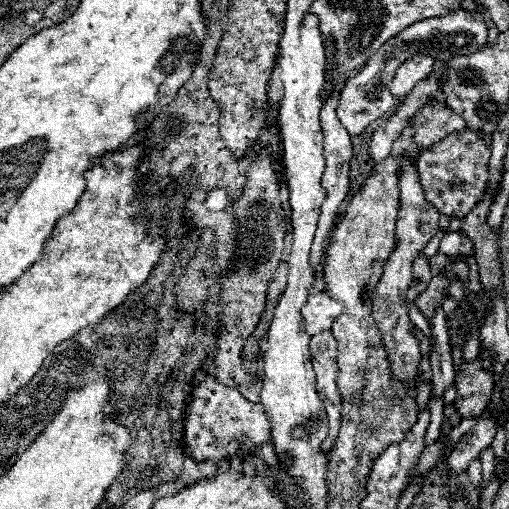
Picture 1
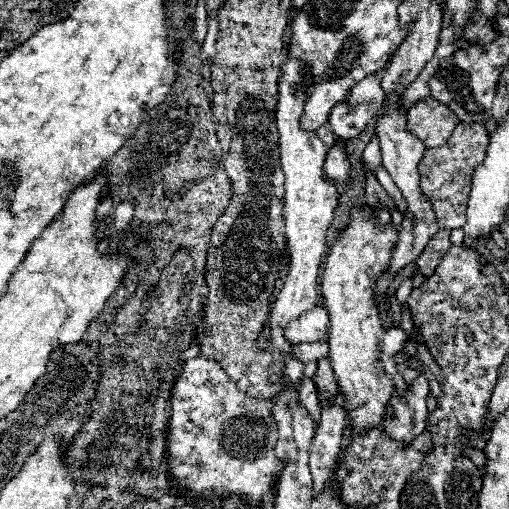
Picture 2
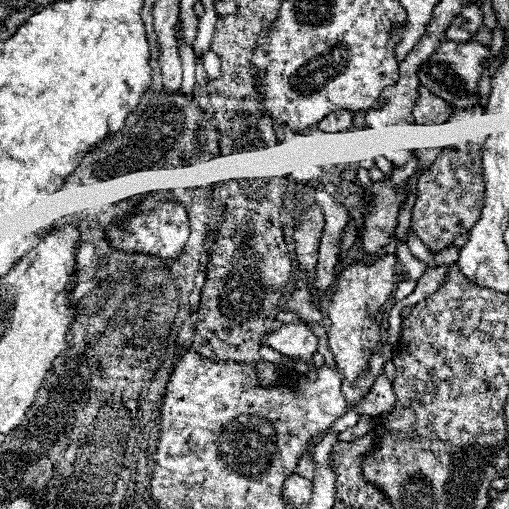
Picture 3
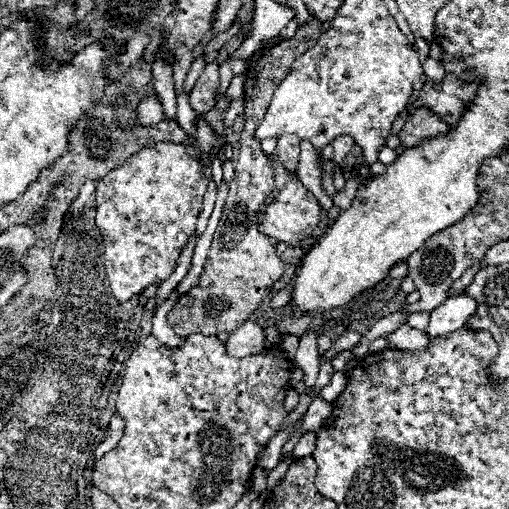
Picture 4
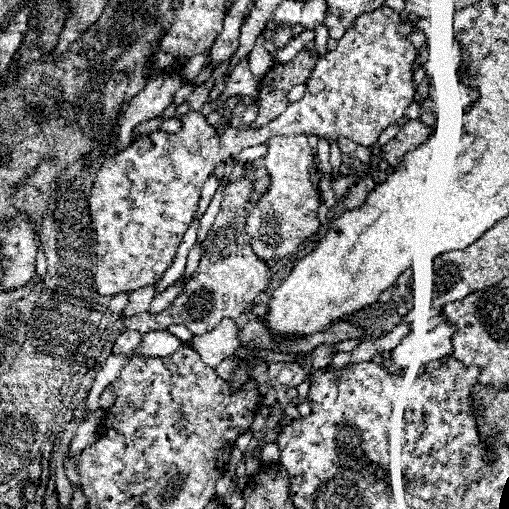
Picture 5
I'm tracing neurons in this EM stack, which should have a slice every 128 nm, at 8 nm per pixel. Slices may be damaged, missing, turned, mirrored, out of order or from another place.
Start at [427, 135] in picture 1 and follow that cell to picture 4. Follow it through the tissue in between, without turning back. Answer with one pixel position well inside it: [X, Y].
[423, 124]

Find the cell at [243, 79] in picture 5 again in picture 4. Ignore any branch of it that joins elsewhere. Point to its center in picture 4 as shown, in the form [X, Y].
[269, 18]

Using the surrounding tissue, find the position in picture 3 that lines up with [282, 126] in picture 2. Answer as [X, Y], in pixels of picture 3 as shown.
[279, 114]

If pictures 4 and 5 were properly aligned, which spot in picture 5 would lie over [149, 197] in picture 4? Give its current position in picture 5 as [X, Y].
[148, 187]

